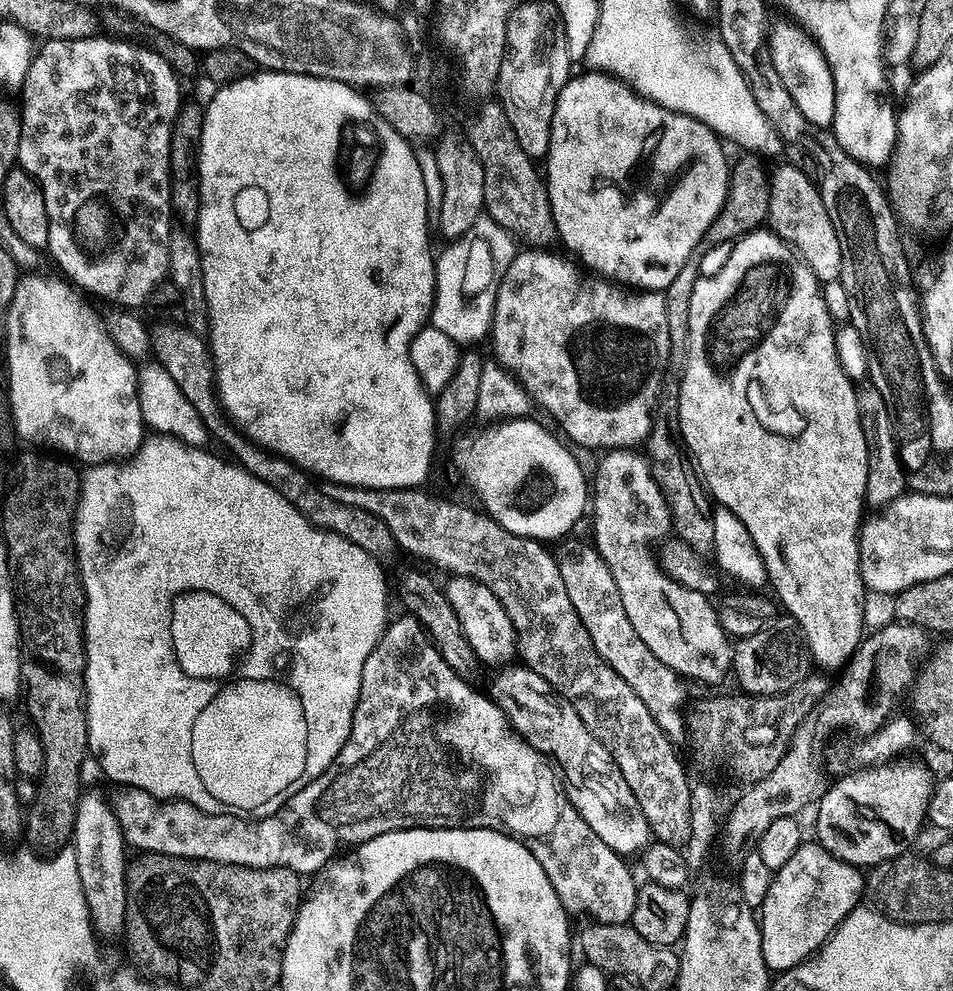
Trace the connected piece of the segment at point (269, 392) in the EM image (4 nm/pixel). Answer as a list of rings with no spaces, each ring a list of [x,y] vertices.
[[[257,70],[252,75],[242,77],[215,89],[212,101],[204,108],[204,129],[200,139],[200,213],[194,229],[194,239],[200,248],[200,261],[202,262],[202,278],[206,286],[206,302],[210,309],[210,355],[215,367],[217,387],[227,413],[231,419],[253,440],[263,448],[272,450],[277,446],[276,439],[280,436],[279,455],[285,460],[298,462],[299,467],[310,470],[313,477],[330,479],[334,483],[344,484],[344,448],[336,448],[336,440],[328,440],[328,424],[336,424],[336,416],[344,416],[344,408],[376,408],[376,400],[396,400],[400,398],[400,392],[408,392],[408,368],[412,365],[410,356],[411,340],[419,334],[421,328],[429,323],[432,314],[432,303],[436,297],[436,261],[434,251],[428,245],[428,211],[426,210],[426,185],[422,183],[422,170],[418,166],[416,157],[417,149],[402,134],[398,134],[390,126],[390,122],[384,120],[380,123],[380,136],[384,136],[384,161],[380,163],[380,172],[376,175],[376,184],[372,184],[372,193],[367,198],[353,195],[347,192],[345,181],[332,176],[332,152],[336,152],[336,128],[340,128],[340,120],[348,120],[348,116],[356,116],[356,120],[364,120],[364,116],[373,116],[376,109],[373,101],[368,100],[363,91],[357,90],[353,85],[343,84],[337,80],[323,80],[317,76],[303,76],[293,72],[274,72],[271,70]]]

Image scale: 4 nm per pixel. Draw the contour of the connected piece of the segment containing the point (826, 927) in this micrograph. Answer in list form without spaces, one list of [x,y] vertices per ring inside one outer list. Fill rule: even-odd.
[[[801,842],[798,850],[794,850],[793,856],[786,861],[786,866],[775,869],[770,890],[766,890],[766,898],[758,909],[762,954],[766,966],[776,974],[787,973],[805,960],[815,957],[821,946],[831,938],[834,929],[851,916],[864,896],[864,876],[861,869],[855,864],[842,862],[819,842],[811,843]]]

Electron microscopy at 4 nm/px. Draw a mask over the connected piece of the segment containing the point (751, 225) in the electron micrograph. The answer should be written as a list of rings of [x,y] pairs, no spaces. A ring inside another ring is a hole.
[[[749,151],[740,154],[740,157],[738,157],[737,160],[734,160],[728,178],[728,197],[722,206],[722,210],[718,214],[718,218],[714,218],[714,222],[708,227],[706,234],[698,242],[696,251],[690,254],[690,258],[686,258],[686,266],[682,266],[682,270],[678,270],[678,278],[674,278],[674,282],[670,282],[670,286],[663,289],[664,301],[666,302],[667,325],[670,326],[670,343],[673,346],[673,349],[670,350],[669,354],[668,370],[664,378],[664,391],[659,393],[658,396],[660,405],[657,406],[656,404],[654,408],[654,421],[651,423],[651,432],[646,441],[646,455],[648,463],[652,465],[652,477],[654,478],[654,482],[658,482],[658,486],[666,498],[666,506],[672,511],[672,525],[674,527],[675,535],[679,537],[679,539],[686,541],[694,551],[701,554],[712,552],[716,521],[711,515],[708,517],[708,512],[704,509],[704,500],[700,497],[701,489],[698,487],[698,484],[698,489],[696,489],[696,484],[692,481],[694,472],[690,467],[689,457],[686,455],[684,439],[680,436],[680,415],[678,414],[680,383],[684,377],[684,367],[688,361],[688,339],[690,338],[690,294],[694,294],[696,281],[701,277],[701,254],[709,252],[711,248],[718,246],[719,244],[732,244],[739,240],[740,237],[747,235],[748,232],[753,232],[756,229],[759,229],[761,225],[767,221],[772,190],[770,187],[769,169],[764,169],[763,163],[765,164],[765,161],[761,159],[757,153]]]

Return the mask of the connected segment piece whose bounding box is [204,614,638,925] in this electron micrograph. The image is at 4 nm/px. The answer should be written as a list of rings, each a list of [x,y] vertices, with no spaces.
[[[407,614],[401,617],[401,620],[393,619],[389,623],[380,635],[380,640],[374,646],[374,650],[370,650],[370,658],[366,658],[366,666],[362,668],[362,686],[356,703],[350,738],[344,743],[338,758],[334,758],[332,765],[321,776],[314,778],[314,782],[310,782],[302,790],[298,790],[298,794],[291,796],[274,814],[263,818],[245,818],[208,812],[208,820],[204,820],[204,860],[219,864],[237,864],[247,868],[289,868],[291,872],[297,874],[305,874],[304,872],[315,874],[341,850],[349,846],[364,844],[370,838],[378,838],[387,832],[397,832],[403,828],[492,828],[495,832],[503,832],[514,840],[524,841],[526,850],[530,850],[530,854],[538,858],[538,866],[546,870],[546,878],[550,878],[550,884],[554,886],[558,898],[564,903],[569,913],[590,912],[595,921],[627,925],[634,914],[638,889],[638,881],[636,882],[631,870],[628,869],[629,861],[619,856],[614,850],[610,850],[610,846],[606,846],[606,842],[602,842],[602,838],[598,838],[598,834],[594,834],[594,830],[586,826],[582,814],[578,814],[578,810],[562,790],[561,777],[550,763],[549,757],[531,748],[513,732],[500,707],[491,698],[483,691],[475,692],[468,685],[469,681],[465,677],[450,670],[448,662],[443,660],[442,654],[437,650],[425,631],[424,625],[417,617]]]

